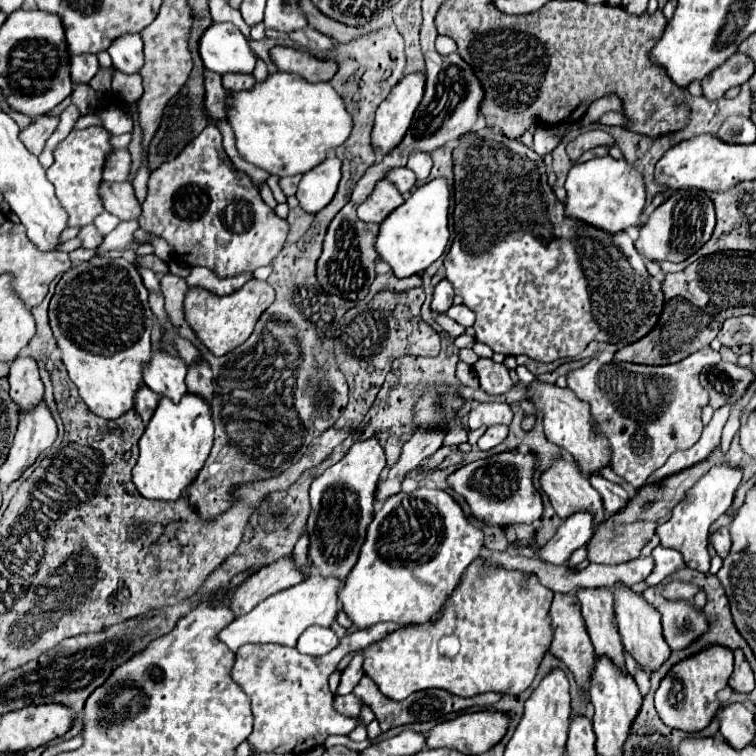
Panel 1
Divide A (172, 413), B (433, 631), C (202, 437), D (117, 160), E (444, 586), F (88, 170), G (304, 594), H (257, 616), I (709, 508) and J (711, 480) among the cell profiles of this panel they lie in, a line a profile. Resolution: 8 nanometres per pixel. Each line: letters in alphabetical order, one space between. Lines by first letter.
A C
B
D
E
F
G H
I J

